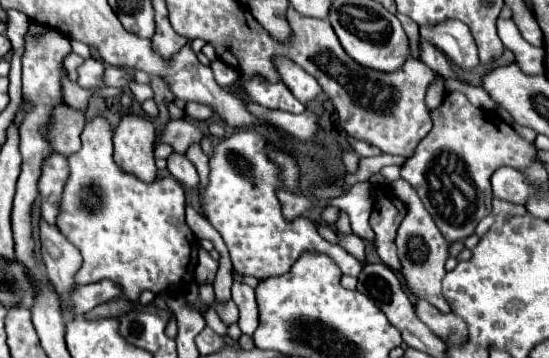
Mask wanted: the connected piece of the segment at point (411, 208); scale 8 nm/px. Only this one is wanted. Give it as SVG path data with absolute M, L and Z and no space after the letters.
M397 179L397 181L393 181L391 187L393 187L393 193L397 195L397 199L401 199L407 207L407 215L405 215L401 227L399 227L399 235L395 237L397 257L399 257L399 263L403 267L403 269L399 269L399 275L403 277L407 291L411 295L425 299L427 303L431 303L441 313L449 313L451 309L447 307L447 301L443 299L443 293L441 293L441 279L447 273L445 261L449 257L449 253L447 253L449 241L445 241L443 235L439 235L439 229L435 227L431 215L427 215L427 209L423 207L419 195L415 193L415 189L407 181Z

